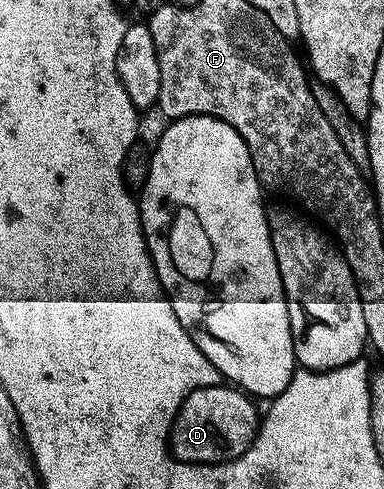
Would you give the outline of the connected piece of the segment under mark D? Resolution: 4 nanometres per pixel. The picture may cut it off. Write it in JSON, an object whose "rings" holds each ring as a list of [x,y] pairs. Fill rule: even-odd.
{"rings":[[[225,384],[190,392],[171,422],[172,457],[191,466],[220,466],[243,456],[259,426],[259,414],[257,418],[256,408],[248,401],[252,402],[240,389]]]}

